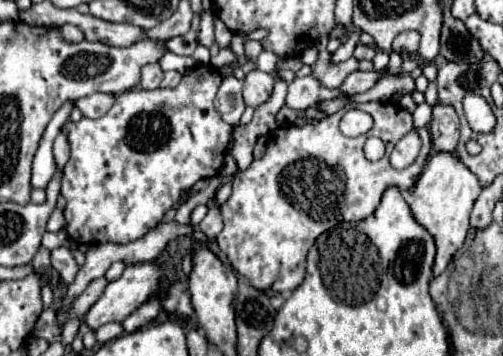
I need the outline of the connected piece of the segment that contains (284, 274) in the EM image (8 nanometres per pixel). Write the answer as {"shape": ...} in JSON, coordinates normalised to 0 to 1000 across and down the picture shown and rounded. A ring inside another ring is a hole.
{"shape":[[[724,287],[708,292],[708,303],[732,315],[744,337],[732,376],[688,388],[676,371],[676,331],[692,303],[628,348],[557,354],[545,365],[529,433],[505,449],[493,478],[469,483],[461,551],[437,579],[445,646],[429,674],[441,725],[453,725],[457,747],[513,815],[533,815],[541,798],[557,798],[561,781],[581,792],[581,815],[588,815],[608,770],[608,713],[640,652],[680,618],[712,624],[736,607],[767,528],[787,522],[807,539],[827,517],[855,433],[851,360],[831,365],[839,421],[823,461],[803,478],[783,478],[771,438],[783,404],[819,365],[819,320],[791,298],[791,287]],[[740,376],[767,404],[767,433],[751,455],[736,455],[720,427],[728,388]]]}

